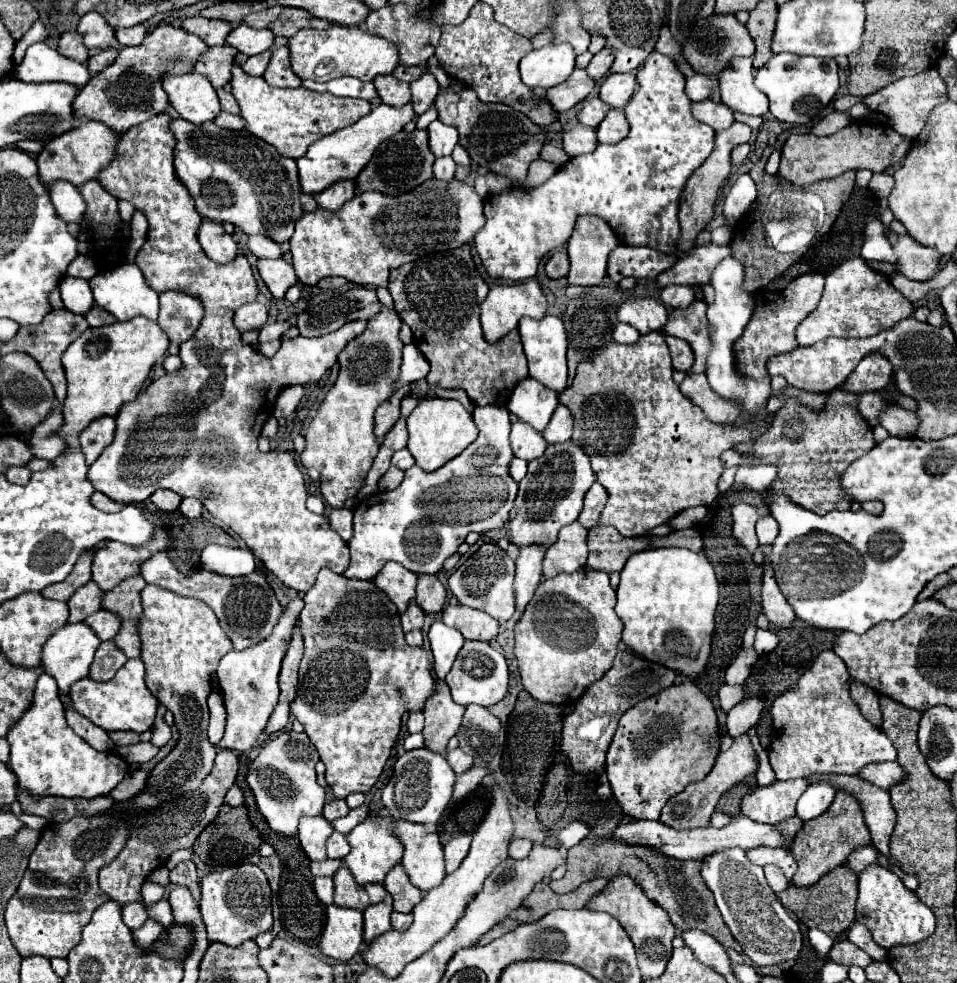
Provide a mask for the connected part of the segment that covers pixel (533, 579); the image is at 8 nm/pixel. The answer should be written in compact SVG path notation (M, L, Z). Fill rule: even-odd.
M521 548L515 574L515 616L523 614L525 606L539 586L543 556L545 552L541 552L541 548Z

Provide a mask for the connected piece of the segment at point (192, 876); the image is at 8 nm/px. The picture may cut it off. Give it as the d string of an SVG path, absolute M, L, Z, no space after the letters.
M187 860L187 862L177 864L177 866L169 872L169 878L171 878L171 882L175 882L175 884L187 884L187 888L189 888L189 892L193 894L195 902L199 902L199 898L201 898L201 886L199 886L199 878L197 878L197 872L195 872L193 860Z

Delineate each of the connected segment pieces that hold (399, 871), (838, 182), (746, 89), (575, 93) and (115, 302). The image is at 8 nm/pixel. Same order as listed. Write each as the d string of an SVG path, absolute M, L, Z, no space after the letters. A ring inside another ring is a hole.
M401 862L395 868L389 870L383 884L385 884L387 892L393 896L393 908L397 912L411 912L413 906L423 898L419 888L415 888L411 884L411 880L405 874L405 868L403 868Z
M847 170L837 178L831 180L819 180L813 186L807 186L807 192L813 192L817 196L821 196L823 204L825 204L825 212L829 212L829 216L825 216L825 230L831 228L831 224L835 222L841 206L849 200L851 190L855 186L855 170Z
M751 58L731 60L731 70L721 72L721 102L733 112L763 116L769 112L767 96L753 84Z
M575 68L573 74L561 84L561 86L553 86L547 90L547 100L553 108L553 112L567 112L571 110L577 102L585 100L591 90L593 90L595 82L589 80L587 72L583 68Z
M123 264L111 272L103 272L93 276L91 280L91 290L93 290L94 301L107 312L111 312L117 320L129 320L135 316L147 316L151 320L157 320L159 312L159 294L145 282L143 272L135 264ZM125 282L143 282L143 284L125 284Z

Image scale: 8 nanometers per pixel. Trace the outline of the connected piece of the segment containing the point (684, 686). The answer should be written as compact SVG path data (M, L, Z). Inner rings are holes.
M685 680L629 708L607 750L607 776L623 812L637 820L659 820L665 802L687 784L703 780L719 754L719 726L711 700Z

